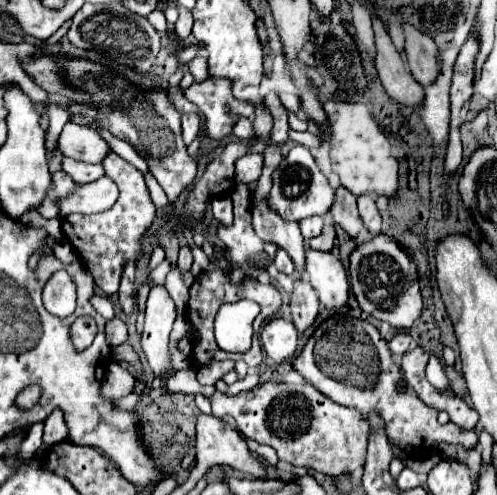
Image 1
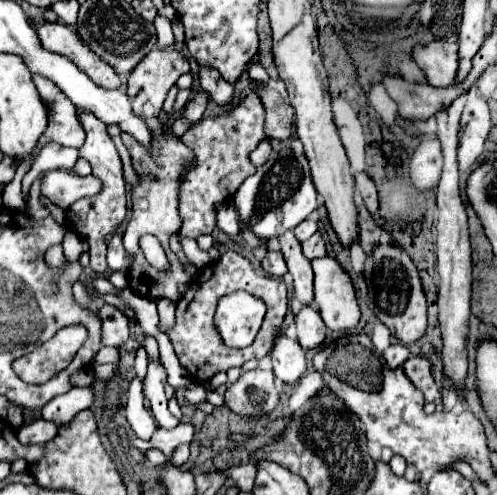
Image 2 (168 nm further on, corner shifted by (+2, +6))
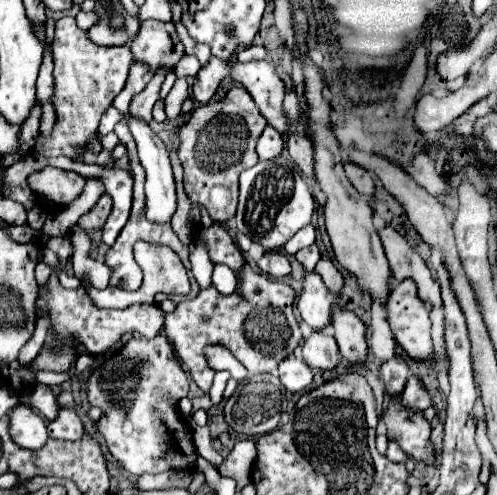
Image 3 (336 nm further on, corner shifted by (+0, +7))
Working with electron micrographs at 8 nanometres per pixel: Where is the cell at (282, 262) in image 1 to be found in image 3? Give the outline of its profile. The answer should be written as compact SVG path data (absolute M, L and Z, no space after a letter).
M267 252L267 254L263 254L263 258L257 260L257 266L259 266L265 274L269 274L269 276L273 276L273 278L283 278L283 276L287 276L287 274L291 272L289 260L287 260L287 256L281 254L281 252Z

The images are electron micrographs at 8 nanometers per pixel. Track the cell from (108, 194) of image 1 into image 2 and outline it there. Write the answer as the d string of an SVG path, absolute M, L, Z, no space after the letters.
M57 169L47 171L41 177L41 193L63 209L69 209L69 205L81 197L93 197L97 191L101 191L101 181L97 181L93 175L79 177L77 173Z

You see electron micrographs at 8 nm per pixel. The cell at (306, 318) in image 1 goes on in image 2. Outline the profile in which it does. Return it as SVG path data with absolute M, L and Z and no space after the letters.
M305 305L299 315L295 317L297 323L297 339L303 349L317 349L327 339L325 323L321 321L321 315L313 309L313 305Z

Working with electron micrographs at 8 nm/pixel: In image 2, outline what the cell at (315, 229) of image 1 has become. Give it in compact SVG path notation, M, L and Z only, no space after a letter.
M315 217L305 219L301 225L297 225L297 227L293 229L293 233L295 233L295 237L297 237L299 241L309 239L309 237L311 237L315 231L317 231L317 219L315 219Z

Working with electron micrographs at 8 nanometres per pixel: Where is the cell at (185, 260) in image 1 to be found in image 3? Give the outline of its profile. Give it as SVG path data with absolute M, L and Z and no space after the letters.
M233 86L227 96L221 102L209 102L205 106L199 106L193 110L189 122L179 130L181 146L177 150L177 156L183 164L185 178L183 178L183 188L185 194L191 200L191 212L189 212L189 226L195 226L201 222L201 208L205 208L211 216L213 222L225 222L235 216L237 210L237 188L239 188L239 174L251 166L257 164L257 152L255 152L255 142L265 130L267 120L259 114L251 94L245 88Z

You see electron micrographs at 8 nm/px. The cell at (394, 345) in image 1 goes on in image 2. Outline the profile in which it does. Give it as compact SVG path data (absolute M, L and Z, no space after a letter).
M395 343L395 345L391 345L387 351L385 351L385 363L387 363L387 367L389 369L397 369L397 367L401 367L407 359L409 359L409 349L405 347L405 345L401 345L401 343Z

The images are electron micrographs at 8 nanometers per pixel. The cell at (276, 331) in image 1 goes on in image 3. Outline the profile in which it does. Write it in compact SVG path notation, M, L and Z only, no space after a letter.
M289 354L279 364L279 380L293 394L305 392L307 388L311 388L313 370L307 368L307 364L303 364L303 360L299 360L299 356Z

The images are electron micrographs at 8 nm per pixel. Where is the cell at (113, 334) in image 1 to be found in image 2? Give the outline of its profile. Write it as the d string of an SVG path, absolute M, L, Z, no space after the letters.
M103 305L97 311L97 317L101 319L101 345L117 347L117 349L121 345L125 345L125 341L129 339L129 321L127 321L127 317L111 305Z

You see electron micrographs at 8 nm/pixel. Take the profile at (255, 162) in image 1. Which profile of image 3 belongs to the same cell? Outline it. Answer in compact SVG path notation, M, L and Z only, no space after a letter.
M265 128L259 142L257 142L257 154L259 154L259 160L271 160L275 156L281 154L283 150L283 136L275 130L275 128Z

